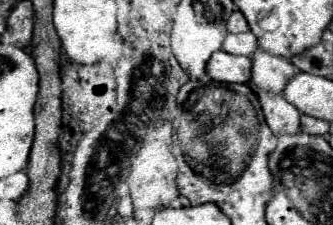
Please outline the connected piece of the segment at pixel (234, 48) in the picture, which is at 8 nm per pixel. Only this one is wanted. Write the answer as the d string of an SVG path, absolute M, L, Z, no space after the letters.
M250 29L247 32L237 32L237 34L231 34L227 30L221 50L229 52L229 54L243 54L247 58L252 58L253 52L257 50L257 40L253 38Z

